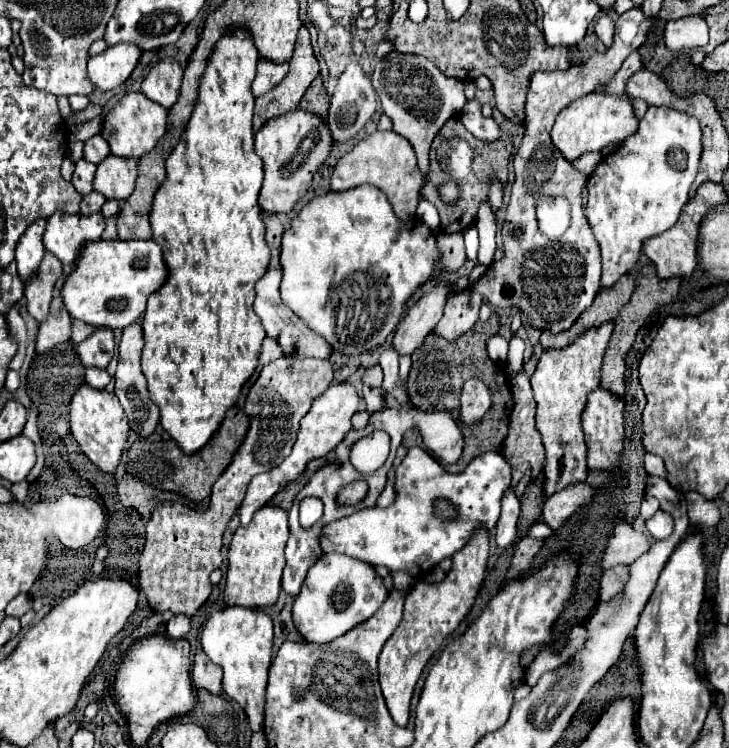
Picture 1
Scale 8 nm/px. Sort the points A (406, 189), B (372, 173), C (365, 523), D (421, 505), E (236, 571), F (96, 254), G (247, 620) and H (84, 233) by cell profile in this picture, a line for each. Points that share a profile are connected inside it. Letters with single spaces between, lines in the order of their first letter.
A B
C D
E
F
G
H

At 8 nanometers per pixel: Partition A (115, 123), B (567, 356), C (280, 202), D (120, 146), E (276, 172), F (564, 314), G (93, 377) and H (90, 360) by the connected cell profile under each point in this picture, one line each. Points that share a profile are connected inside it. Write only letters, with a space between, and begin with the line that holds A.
A D
B
C E
F
G
H

